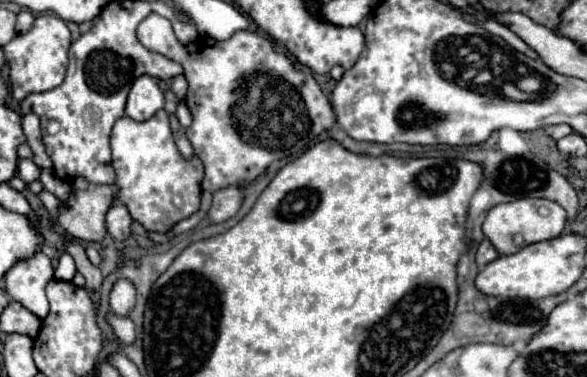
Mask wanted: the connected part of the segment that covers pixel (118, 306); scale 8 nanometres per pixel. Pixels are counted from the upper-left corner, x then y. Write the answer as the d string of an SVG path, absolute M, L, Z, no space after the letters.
M119 280L111 290L111 308L117 316L127 316L135 306L135 286L129 280Z

